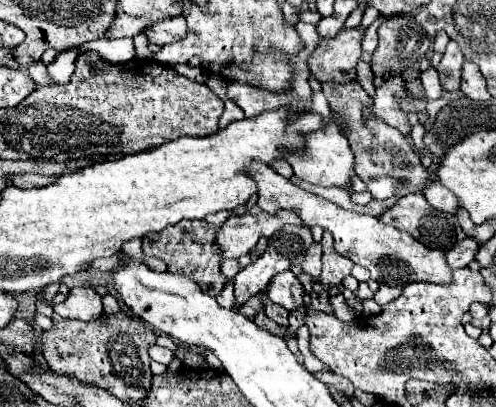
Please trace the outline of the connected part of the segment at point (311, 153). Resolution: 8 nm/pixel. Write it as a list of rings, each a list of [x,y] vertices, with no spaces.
[[[313,92],[311,108],[309,108],[307,112],[323,116],[323,120],[327,122],[327,126],[325,126],[323,130],[317,130],[317,132],[307,134],[303,154],[295,154],[295,152],[283,150],[285,160],[293,166],[295,176],[301,178],[301,180],[307,180],[307,182],[317,184],[317,186],[347,188],[347,184],[351,182],[351,176],[355,176],[355,170],[353,170],[353,164],[355,164],[355,162],[353,162],[353,152],[351,152],[351,148],[349,148],[349,144],[347,144],[347,138],[345,138],[345,136],[339,132],[339,128],[331,122],[331,110],[329,110],[327,98],[325,98],[321,92]]]

